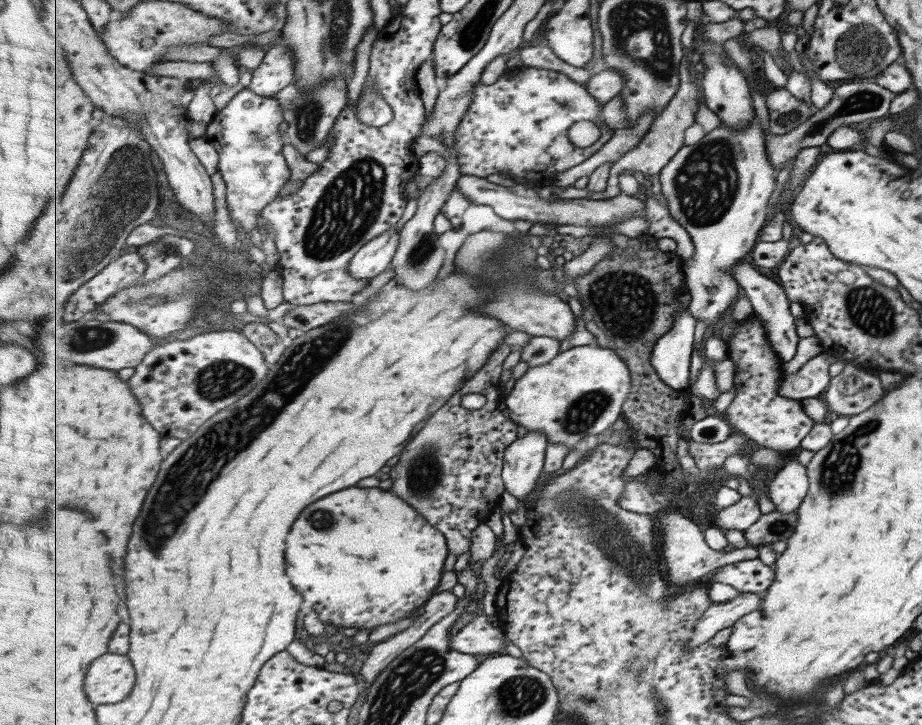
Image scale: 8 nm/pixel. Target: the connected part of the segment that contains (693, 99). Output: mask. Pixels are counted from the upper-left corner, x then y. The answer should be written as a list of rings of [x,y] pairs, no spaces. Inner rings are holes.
[[[683,50],[683,62],[681,70],[681,88],[674,96],[673,100],[668,104],[665,110],[655,118],[651,129],[647,131],[647,134],[641,139],[641,142],[637,147],[631,149],[631,151],[625,153],[623,158],[613,163],[610,170],[610,176],[608,180],[608,186],[606,190],[599,191],[599,198],[603,198],[605,194],[609,196],[619,196],[621,194],[621,176],[623,174],[637,175],[642,180],[642,189],[648,191],[650,194],[657,196],[657,200],[662,205],[667,206],[668,197],[665,197],[665,193],[662,191],[662,182],[660,179],[660,172],[667,166],[667,163],[685,146],[685,134],[686,130],[695,124],[695,117],[697,117],[697,111],[699,111],[698,86],[695,84],[695,78],[687,74],[687,63],[690,63],[689,57],[685,50]]]

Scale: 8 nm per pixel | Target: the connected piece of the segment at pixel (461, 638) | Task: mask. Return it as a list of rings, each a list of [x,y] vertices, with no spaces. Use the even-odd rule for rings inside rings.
[[[482,614],[476,616],[457,632],[457,636],[451,638],[451,647],[483,659],[504,654],[509,642],[504,629],[491,626],[487,615]]]

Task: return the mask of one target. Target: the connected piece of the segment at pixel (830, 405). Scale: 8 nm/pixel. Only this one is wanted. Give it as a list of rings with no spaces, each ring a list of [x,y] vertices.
[[[848,361],[842,362],[843,369],[839,374],[830,378],[820,399],[827,409],[837,413],[839,417],[846,416],[849,418],[853,415],[859,415],[867,408],[870,408],[871,404],[875,404],[883,396],[883,388],[881,388],[878,377],[861,370],[861,366],[858,367]]]

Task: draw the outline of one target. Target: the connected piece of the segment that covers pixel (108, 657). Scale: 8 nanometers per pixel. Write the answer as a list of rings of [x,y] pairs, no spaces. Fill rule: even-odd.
[[[105,654],[92,663],[85,682],[89,700],[94,705],[117,704],[136,688],[136,668],[127,655]]]

